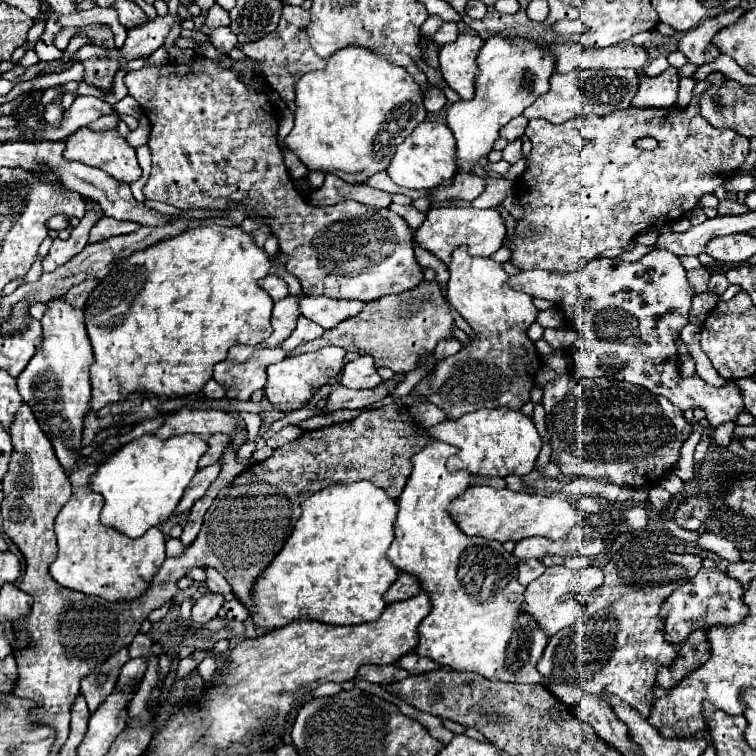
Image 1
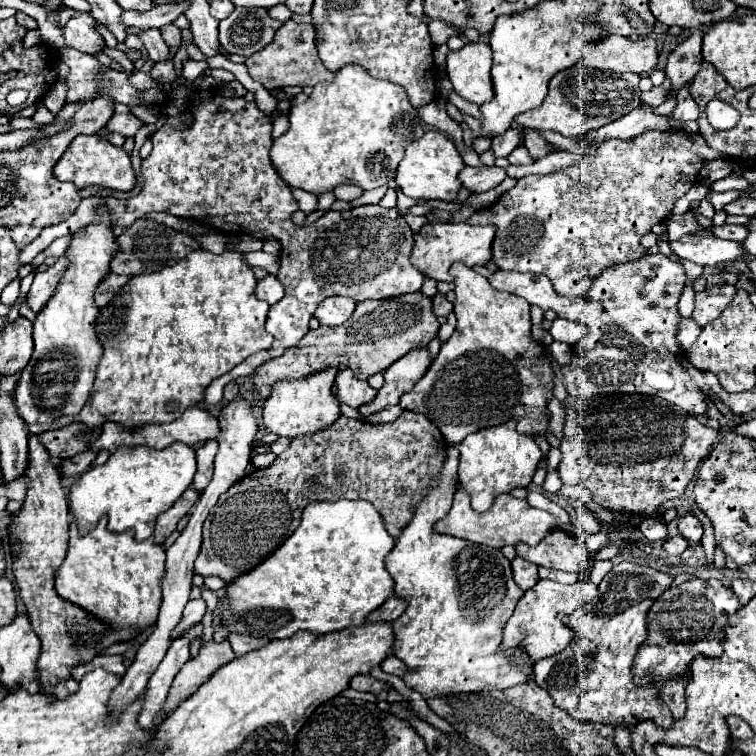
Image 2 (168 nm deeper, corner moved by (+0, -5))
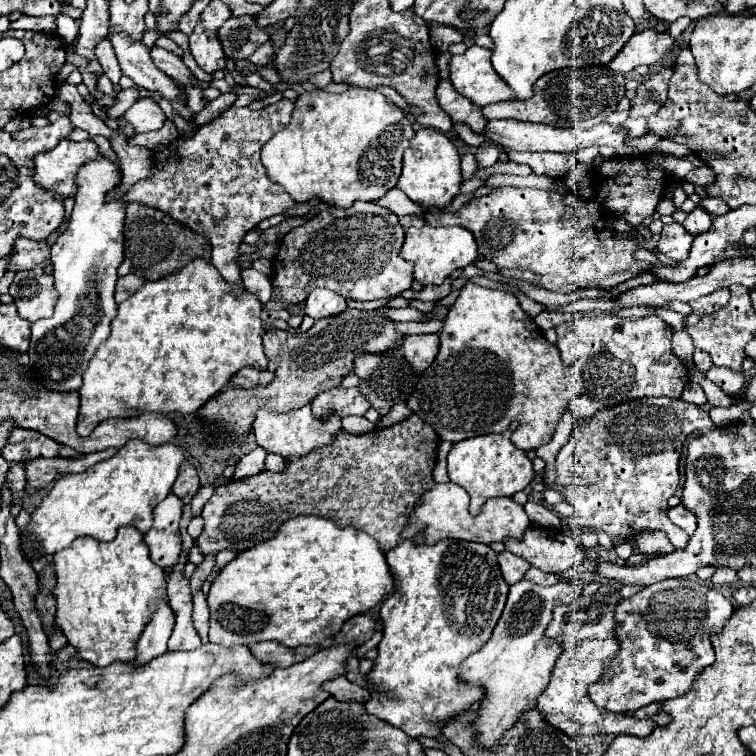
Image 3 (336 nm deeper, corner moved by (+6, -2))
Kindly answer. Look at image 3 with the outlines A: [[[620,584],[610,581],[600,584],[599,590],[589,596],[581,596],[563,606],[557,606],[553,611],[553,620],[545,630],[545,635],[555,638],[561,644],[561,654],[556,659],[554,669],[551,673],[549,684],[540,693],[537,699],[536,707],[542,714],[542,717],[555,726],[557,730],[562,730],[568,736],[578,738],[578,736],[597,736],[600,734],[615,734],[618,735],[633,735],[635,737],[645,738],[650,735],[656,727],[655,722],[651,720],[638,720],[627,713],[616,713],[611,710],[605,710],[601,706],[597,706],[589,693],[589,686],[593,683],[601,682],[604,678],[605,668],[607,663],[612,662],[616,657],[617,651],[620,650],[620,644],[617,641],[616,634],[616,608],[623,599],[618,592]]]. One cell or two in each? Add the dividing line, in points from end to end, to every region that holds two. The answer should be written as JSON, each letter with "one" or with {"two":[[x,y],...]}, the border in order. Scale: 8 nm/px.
{"A":"one"}

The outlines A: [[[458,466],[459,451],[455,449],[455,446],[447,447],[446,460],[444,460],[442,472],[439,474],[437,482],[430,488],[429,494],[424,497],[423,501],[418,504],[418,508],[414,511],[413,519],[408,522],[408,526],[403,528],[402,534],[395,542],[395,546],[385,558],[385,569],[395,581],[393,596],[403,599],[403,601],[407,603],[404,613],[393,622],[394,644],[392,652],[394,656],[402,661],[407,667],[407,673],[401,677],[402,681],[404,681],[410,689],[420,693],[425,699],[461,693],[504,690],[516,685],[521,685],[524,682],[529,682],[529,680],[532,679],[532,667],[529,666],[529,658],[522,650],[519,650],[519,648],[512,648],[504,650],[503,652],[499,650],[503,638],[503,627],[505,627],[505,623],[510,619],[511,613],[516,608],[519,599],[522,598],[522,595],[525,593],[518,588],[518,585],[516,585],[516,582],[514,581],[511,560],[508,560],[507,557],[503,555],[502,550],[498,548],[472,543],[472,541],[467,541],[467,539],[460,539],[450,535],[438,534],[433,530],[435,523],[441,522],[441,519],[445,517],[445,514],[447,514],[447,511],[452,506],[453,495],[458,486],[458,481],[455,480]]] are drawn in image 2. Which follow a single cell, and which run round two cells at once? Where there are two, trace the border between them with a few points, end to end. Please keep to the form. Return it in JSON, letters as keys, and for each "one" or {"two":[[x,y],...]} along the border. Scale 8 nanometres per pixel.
{"A":"one"}

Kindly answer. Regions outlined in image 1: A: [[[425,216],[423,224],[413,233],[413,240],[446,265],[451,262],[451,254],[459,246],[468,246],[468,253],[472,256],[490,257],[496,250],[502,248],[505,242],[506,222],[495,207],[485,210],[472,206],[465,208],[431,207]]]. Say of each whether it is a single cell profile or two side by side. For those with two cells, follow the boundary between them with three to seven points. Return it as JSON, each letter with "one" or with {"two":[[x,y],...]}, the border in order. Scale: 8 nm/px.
{"A":"one"}

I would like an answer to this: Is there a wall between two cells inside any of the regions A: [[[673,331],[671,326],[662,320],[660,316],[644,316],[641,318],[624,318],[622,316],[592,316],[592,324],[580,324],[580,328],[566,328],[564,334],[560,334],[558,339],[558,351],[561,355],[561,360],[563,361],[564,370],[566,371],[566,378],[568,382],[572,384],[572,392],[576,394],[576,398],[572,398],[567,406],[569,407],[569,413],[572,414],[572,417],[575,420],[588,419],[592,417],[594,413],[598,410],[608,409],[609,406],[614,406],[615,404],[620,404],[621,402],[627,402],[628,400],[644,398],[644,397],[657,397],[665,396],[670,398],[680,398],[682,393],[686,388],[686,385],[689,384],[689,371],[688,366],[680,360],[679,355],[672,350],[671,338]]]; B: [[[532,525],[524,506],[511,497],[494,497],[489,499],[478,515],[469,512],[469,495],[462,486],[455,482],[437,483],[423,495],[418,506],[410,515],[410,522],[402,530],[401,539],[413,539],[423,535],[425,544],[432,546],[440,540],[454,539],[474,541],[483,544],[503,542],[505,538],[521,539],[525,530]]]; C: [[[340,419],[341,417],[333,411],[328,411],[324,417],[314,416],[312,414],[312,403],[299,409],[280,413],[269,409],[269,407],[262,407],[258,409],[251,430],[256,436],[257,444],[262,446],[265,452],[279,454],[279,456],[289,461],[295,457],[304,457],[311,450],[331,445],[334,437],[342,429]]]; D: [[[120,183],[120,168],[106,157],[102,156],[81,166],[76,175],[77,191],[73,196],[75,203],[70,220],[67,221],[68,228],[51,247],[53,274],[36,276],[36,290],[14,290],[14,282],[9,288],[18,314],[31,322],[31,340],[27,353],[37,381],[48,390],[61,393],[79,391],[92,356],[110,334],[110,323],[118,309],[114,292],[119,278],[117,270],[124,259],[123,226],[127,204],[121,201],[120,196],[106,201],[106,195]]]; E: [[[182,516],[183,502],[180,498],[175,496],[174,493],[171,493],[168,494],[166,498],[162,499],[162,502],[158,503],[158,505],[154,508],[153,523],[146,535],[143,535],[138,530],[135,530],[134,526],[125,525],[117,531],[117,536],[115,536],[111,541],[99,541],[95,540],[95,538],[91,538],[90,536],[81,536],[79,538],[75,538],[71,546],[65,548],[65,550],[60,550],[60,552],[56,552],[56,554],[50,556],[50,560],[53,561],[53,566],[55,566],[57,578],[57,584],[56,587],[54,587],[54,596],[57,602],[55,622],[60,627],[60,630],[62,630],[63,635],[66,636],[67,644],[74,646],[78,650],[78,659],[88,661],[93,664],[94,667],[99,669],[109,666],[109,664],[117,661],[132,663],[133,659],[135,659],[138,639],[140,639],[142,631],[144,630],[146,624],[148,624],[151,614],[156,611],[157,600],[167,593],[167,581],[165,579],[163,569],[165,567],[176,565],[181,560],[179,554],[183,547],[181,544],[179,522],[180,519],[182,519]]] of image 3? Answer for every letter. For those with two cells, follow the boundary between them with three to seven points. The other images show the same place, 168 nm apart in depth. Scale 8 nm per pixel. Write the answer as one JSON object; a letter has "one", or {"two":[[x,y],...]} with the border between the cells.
{"A":"one","B":"one","C":"one","D":{"two":[[51,275],[57,294],[53,311],[48,317],[42,317],[31,323]]},"E":{"two":[[144,535],[143,542],[148,549],[149,557],[163,568]]}}

